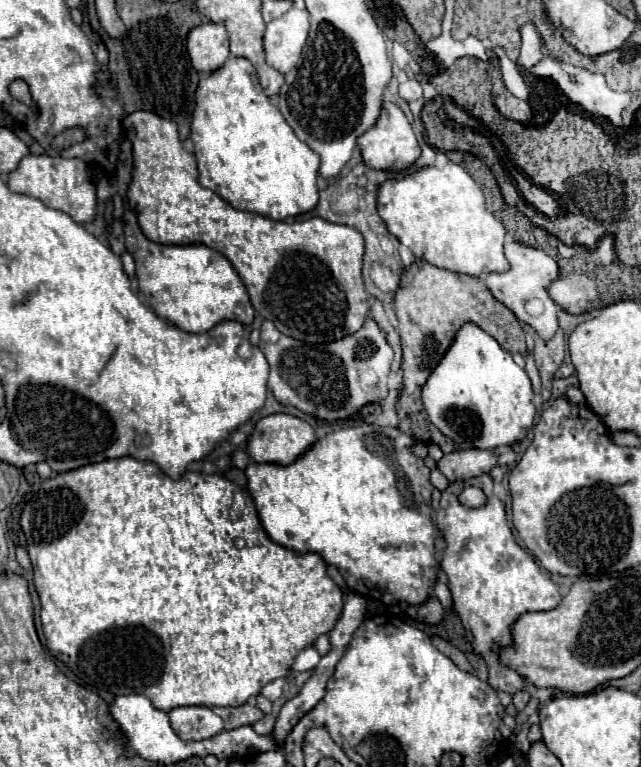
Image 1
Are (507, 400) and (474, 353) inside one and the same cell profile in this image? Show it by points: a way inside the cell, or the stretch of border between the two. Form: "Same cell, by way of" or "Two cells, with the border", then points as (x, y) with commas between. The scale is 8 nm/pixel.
Same cell, by way of (505, 392), (488, 380)

